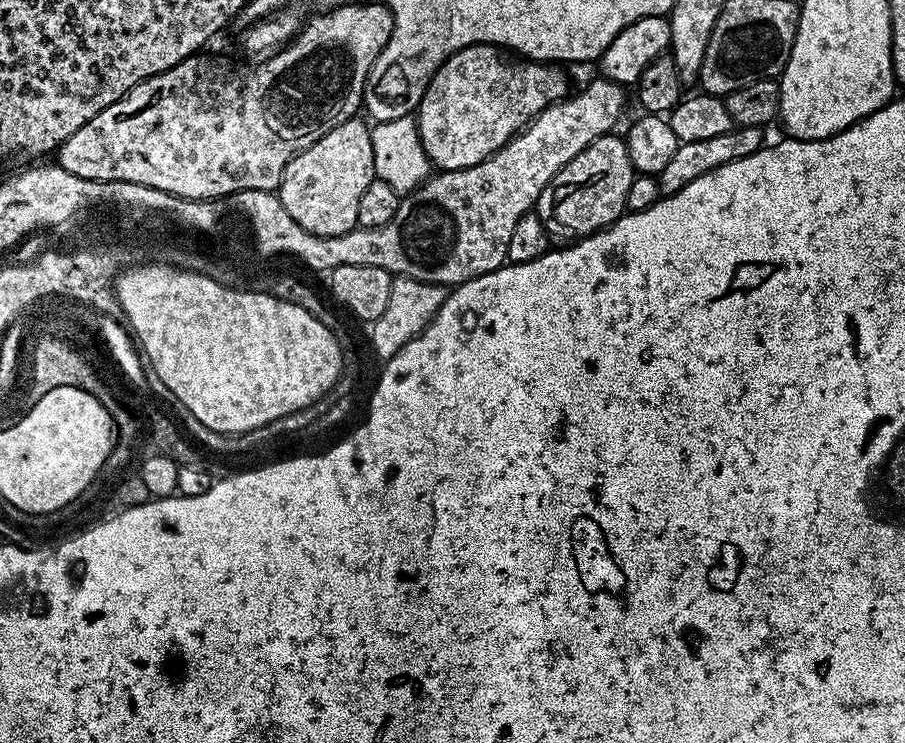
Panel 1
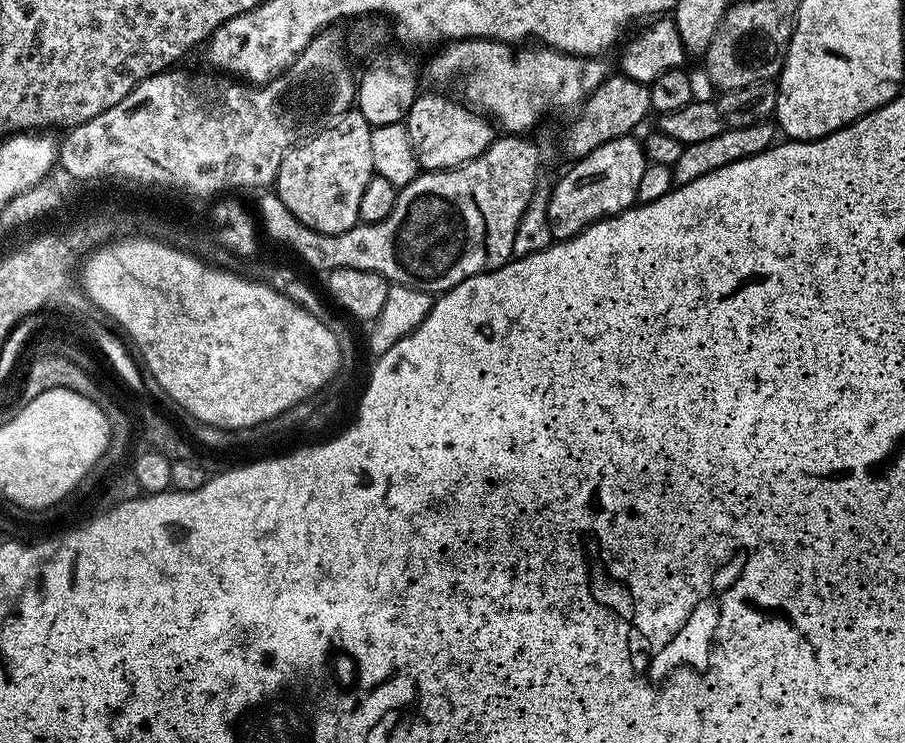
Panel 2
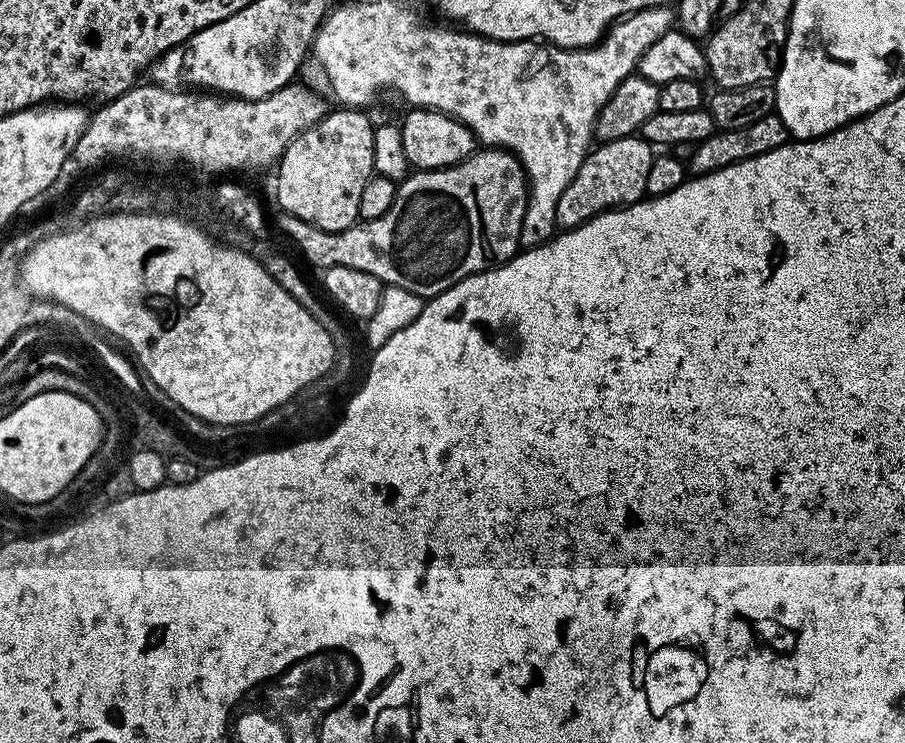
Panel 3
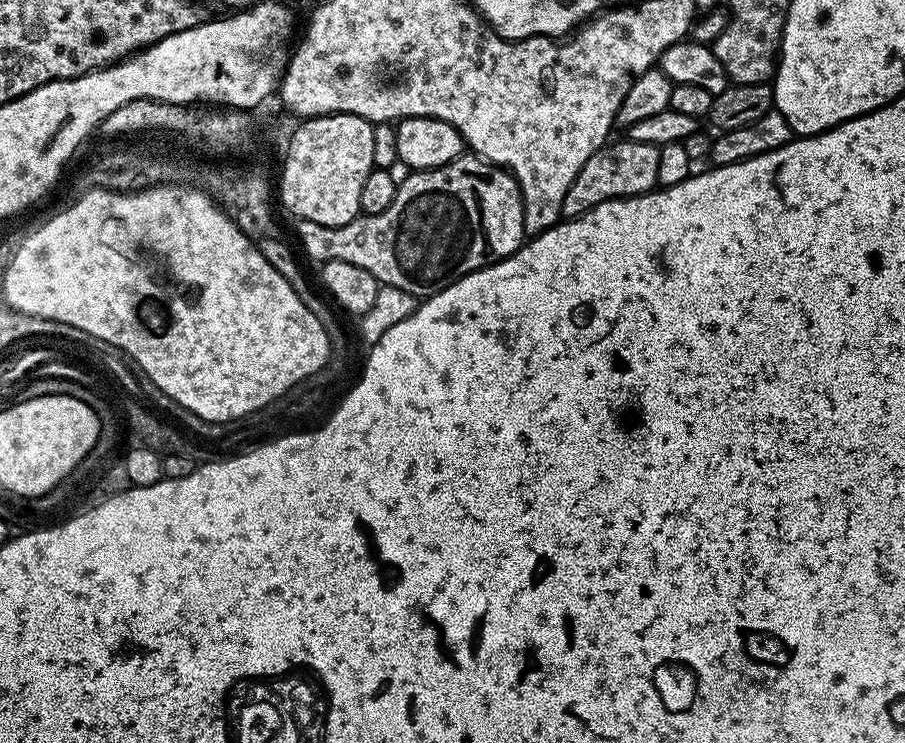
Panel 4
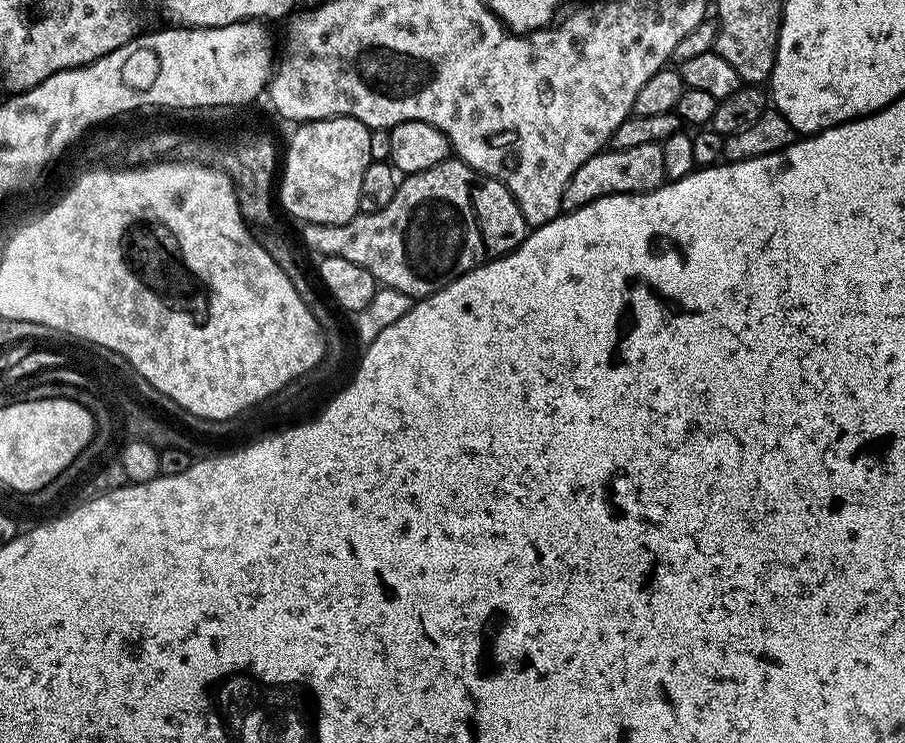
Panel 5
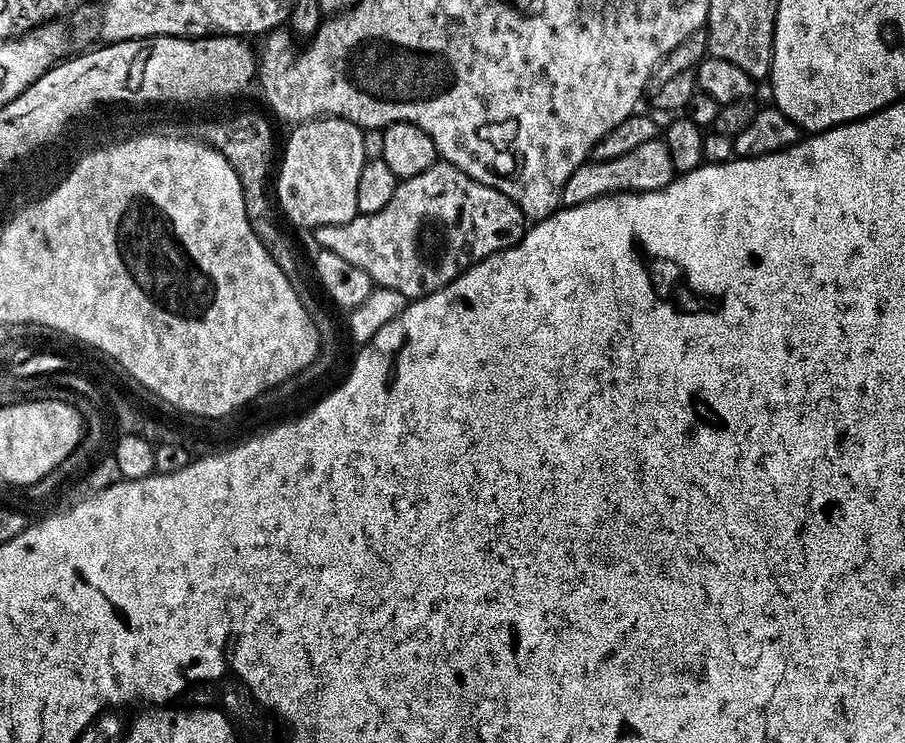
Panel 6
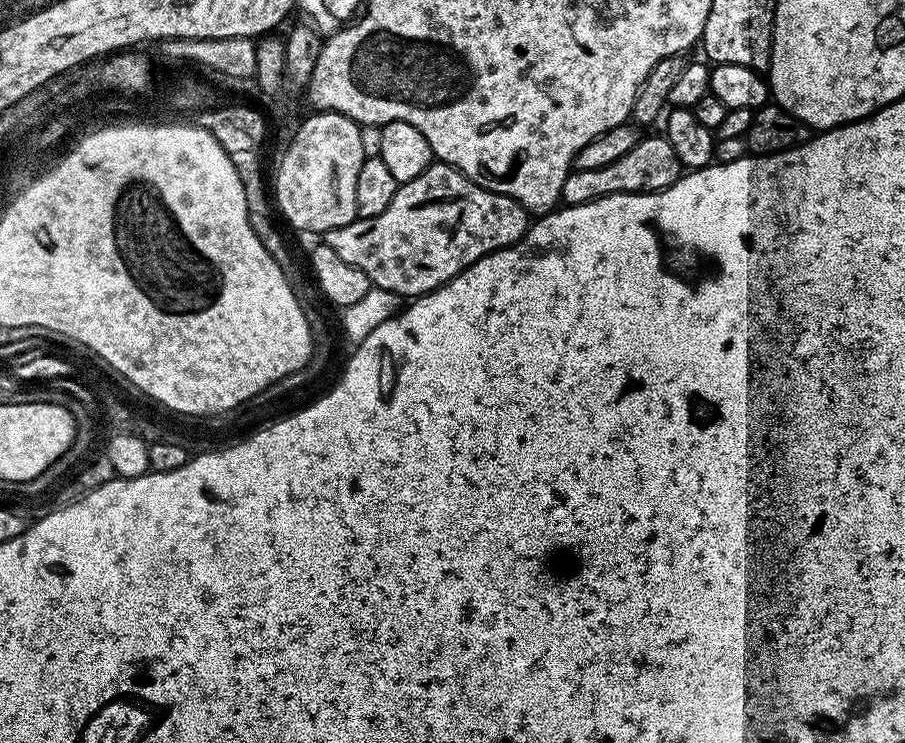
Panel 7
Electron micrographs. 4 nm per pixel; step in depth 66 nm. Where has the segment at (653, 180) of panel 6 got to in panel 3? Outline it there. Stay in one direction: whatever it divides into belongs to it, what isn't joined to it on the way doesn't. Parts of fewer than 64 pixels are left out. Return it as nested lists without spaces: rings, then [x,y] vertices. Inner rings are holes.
[[[639,135],[597,143],[582,162],[578,174],[574,174],[574,182],[570,182],[570,186],[566,186],[566,190],[562,190],[562,198],[558,198],[557,225],[564,230],[576,228],[588,220],[593,220],[595,216],[600,215],[602,212],[621,206],[637,204],[639,200],[645,199],[648,196],[646,178],[650,174],[653,155],[653,145],[641,140]]]

